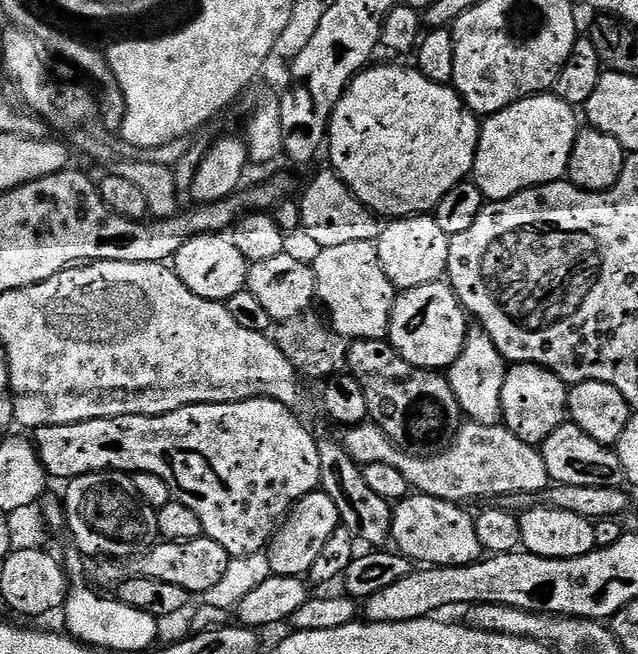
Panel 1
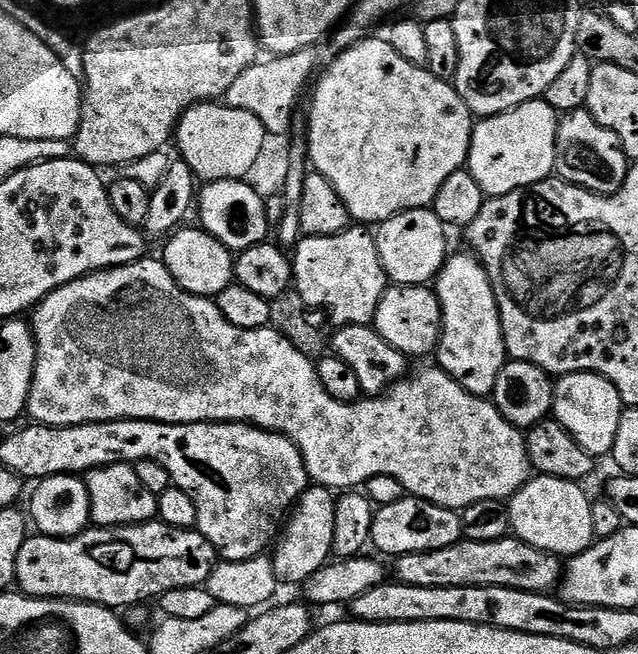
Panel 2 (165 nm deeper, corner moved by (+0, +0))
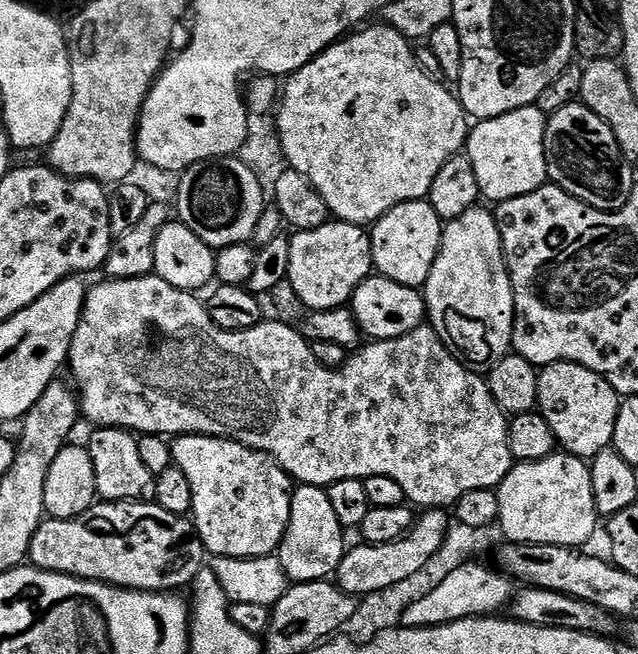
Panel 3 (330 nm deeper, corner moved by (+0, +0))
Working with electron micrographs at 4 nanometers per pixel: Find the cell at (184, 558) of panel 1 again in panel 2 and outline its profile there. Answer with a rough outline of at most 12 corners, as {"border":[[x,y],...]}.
{"border":[[155,519],[29,535],[25,596],[128,610],[207,585],[216,547]]}

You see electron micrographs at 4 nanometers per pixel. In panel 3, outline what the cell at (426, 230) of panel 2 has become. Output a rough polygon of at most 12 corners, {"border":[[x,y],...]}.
{"border":[[427,199],[371,225],[373,269],[423,289],[444,224]]}

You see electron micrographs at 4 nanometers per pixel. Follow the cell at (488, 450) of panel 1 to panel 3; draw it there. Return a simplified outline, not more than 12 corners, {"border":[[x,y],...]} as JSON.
{"border":[[155,274],[88,288],[85,421],[420,510],[514,467],[431,326],[341,368]]}

